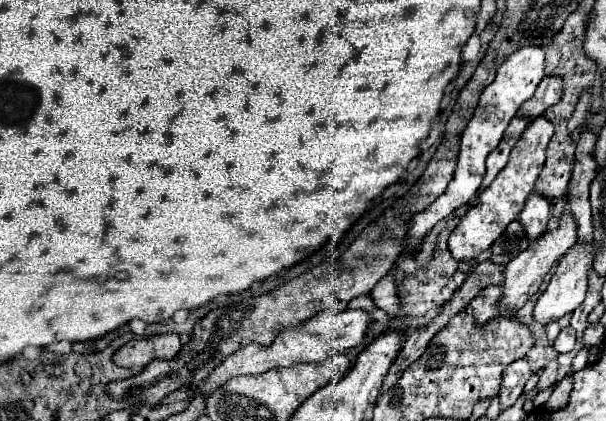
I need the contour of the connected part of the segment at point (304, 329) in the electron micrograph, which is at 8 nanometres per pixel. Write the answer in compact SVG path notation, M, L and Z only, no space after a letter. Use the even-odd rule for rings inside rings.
M346 309L346 311L320 311L312 319L304 321L296 329L282 331L270 347L260 345L246 345L244 349L232 353L228 359L224 359L208 377L208 381L202 383L202 393L210 395L214 389L224 385L228 379L236 375L248 375L248 373L264 373L276 367L288 367L294 363L318 363L324 361L334 351L348 351L356 345L360 345L366 337L366 331L370 327L372 319L370 313L364 309Z

